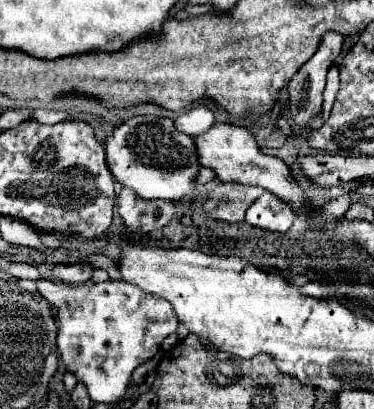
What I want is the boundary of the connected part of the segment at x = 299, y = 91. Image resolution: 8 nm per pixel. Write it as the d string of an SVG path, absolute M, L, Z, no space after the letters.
M328 33L328 35L324 35L324 39L322 39L318 51L310 57L308 63L302 65L302 69L294 75L292 83L288 85L290 115L292 115L292 121L294 121L294 127L298 127L298 129L294 129L296 135L300 135L300 133L304 133L306 129L310 129L310 119L322 113L322 103L324 103L322 93L324 93L324 85L326 85L326 73L328 73L328 69L332 67L334 59L340 55L342 43L344 43L344 39L342 39L338 33Z

